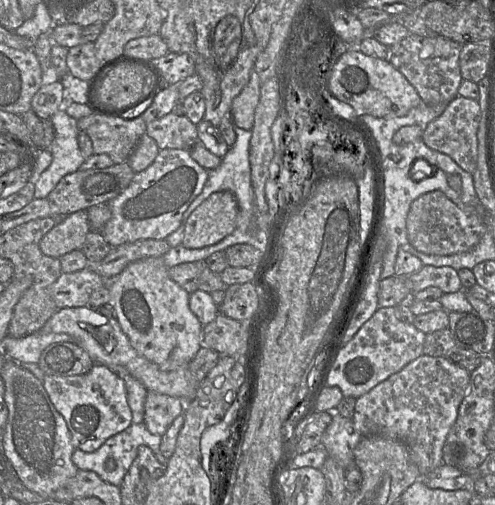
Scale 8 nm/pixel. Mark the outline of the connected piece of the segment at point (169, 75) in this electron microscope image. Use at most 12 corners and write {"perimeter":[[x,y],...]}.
{"perimeter":[[168,52],[148,61],[164,87],[195,73],[184,53]]}

